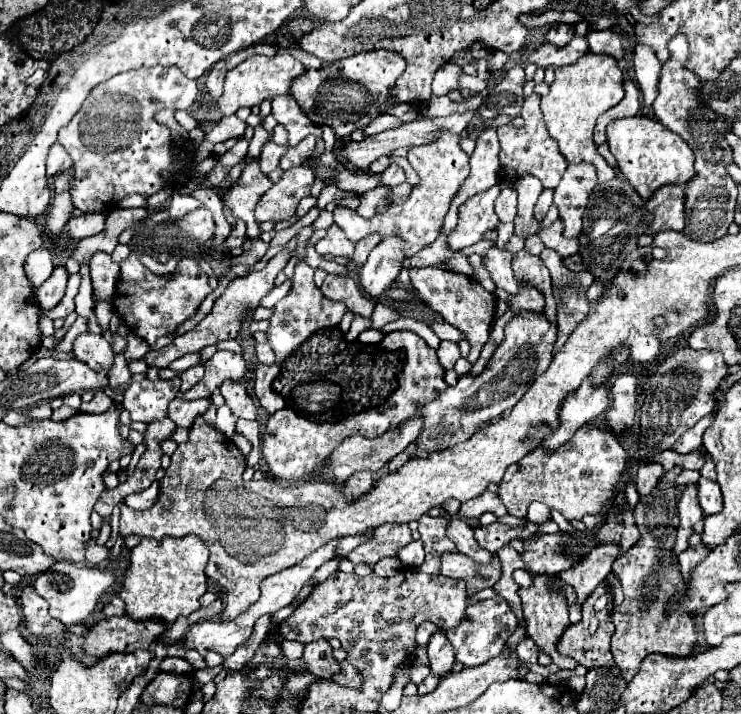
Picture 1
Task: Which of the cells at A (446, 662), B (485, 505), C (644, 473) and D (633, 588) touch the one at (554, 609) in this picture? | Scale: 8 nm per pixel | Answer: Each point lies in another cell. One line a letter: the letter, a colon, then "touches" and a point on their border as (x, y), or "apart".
A: apart
B: apart
C: apart
D: apart

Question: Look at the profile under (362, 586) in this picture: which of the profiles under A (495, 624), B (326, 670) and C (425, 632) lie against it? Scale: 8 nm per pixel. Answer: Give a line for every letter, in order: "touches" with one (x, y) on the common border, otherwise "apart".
A: touches (461, 621)
B: touches (316, 640)
C: touches (420, 624)

